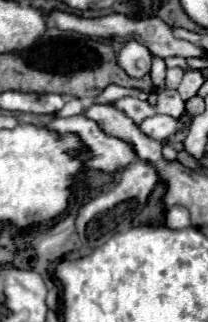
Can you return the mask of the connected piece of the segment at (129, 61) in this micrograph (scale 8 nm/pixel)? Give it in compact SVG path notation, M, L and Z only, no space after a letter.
M137 41L125 43L125 47L117 55L119 65L131 75L131 77L145 77L151 71L151 53Z

